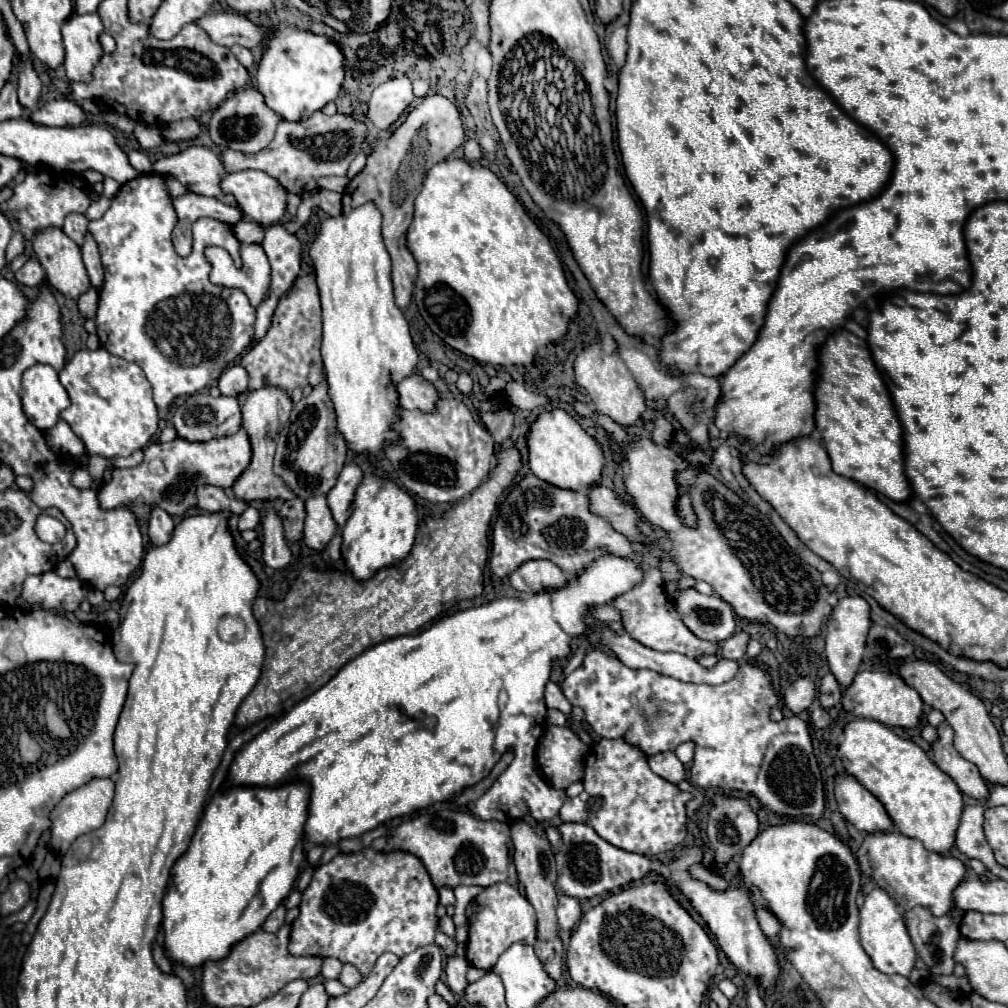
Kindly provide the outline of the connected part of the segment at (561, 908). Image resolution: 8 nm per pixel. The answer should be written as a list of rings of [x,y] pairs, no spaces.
[[[559,895],[559,905],[557,905],[559,927],[571,931],[579,919],[581,919],[579,901],[575,897],[569,897],[569,895]]]

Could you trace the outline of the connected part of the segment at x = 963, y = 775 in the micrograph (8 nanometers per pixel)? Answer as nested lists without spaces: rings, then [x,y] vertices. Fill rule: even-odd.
[[[943,721],[937,729],[939,739],[937,743],[933,743],[933,759],[937,767],[943,773],[947,773],[965,795],[977,801],[987,801],[991,795],[989,787],[981,777],[981,773],[977,771],[977,767],[967,759],[963,759],[961,753],[953,747],[953,729],[949,727],[949,723]]]

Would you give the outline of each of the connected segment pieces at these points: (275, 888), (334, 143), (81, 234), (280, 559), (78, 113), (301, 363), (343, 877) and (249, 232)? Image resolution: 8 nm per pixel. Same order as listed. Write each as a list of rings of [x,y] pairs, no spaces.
[[[289,783],[277,789],[237,787],[217,793],[207,805],[203,819],[191,839],[189,849],[177,859],[171,871],[171,885],[163,897],[163,933],[167,959],[187,969],[201,967],[207,961],[221,961],[229,947],[259,931],[263,921],[291,893],[303,861],[303,825],[307,819],[309,787]]]
[[[321,111],[313,113],[301,121],[281,121],[277,125],[277,133],[267,149],[259,153],[239,153],[233,149],[223,149],[221,159],[229,173],[243,169],[265,171],[275,177],[289,193],[301,195],[317,189],[317,179],[329,175],[347,175],[347,169],[357,153],[365,149],[365,141],[369,137],[369,129],[361,119],[355,119],[349,113],[325,115]]]
[[[71,213],[67,215],[65,219],[65,225],[63,225],[63,231],[69,239],[73,239],[77,245],[83,245],[85,241],[85,235],[87,235],[87,225],[89,225],[89,219],[81,213]]]
[[[273,509],[267,511],[261,527],[263,527],[263,561],[271,569],[283,569],[291,561],[291,551],[283,537],[281,519]]]
[[[55,99],[35,109],[29,115],[29,119],[37,125],[47,125],[47,127],[77,127],[87,123],[87,113],[75,101]]]
[[[301,275],[289,293],[279,299],[279,305],[273,315],[273,323],[267,335],[245,353],[239,363],[249,375],[247,391],[257,387],[277,387],[287,393],[287,389],[297,389],[303,385],[315,387],[323,379],[323,361],[319,355],[321,345],[321,303],[315,275]]]
[[[361,849],[349,855],[337,855],[329,863],[319,865],[311,877],[309,887],[303,891],[299,905],[299,917],[291,925],[289,953],[291,955],[317,955],[335,957],[341,963],[351,963],[361,975],[369,975],[373,963],[383,953],[395,953],[399,957],[415,951],[421,945],[433,943],[437,933],[437,905],[439,893],[431,883],[423,863],[403,851],[377,853],[373,849]]]
[[[241,221],[233,227],[233,233],[241,243],[261,243],[265,237],[265,229],[253,221]]]

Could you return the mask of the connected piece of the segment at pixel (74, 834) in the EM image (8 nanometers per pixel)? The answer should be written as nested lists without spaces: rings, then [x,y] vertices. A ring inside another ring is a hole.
[[[93,779],[87,785],[71,791],[69,795],[65,795],[61,799],[61,803],[57,803],[57,807],[51,811],[49,819],[51,819],[51,847],[57,855],[63,855],[71,843],[89,833],[99,829],[105,823],[107,811],[113,803],[113,781],[111,779]]]

